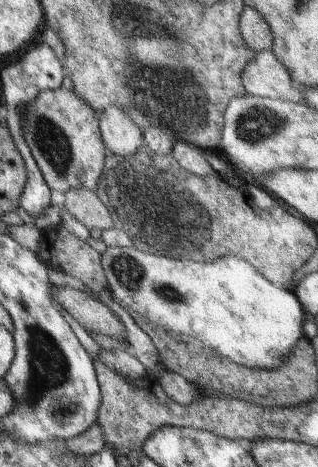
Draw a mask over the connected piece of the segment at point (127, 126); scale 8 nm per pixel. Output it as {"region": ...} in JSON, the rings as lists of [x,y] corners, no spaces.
{"region":[[[111,106],[99,113],[99,132],[101,140],[108,149],[108,154],[128,157],[134,155],[143,143],[141,129],[135,123],[135,119],[124,110]]]}

